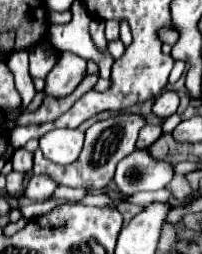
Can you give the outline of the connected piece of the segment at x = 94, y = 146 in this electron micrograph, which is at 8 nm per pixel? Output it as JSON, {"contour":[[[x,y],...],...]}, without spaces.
{"contour":[[[123,112],[113,116],[113,118],[95,122],[91,128],[87,128],[87,132],[85,132],[85,146],[81,150],[81,156],[73,164],[69,164],[69,166],[55,166],[53,162],[43,158],[41,150],[35,150],[33,174],[47,172],[47,176],[51,176],[51,180],[55,180],[59,186],[85,188],[89,192],[103,190],[113,180],[115,166],[119,164],[119,160],[123,160],[125,156],[129,156],[135,150],[135,140],[137,140],[137,134],[139,134],[143,124],[145,124],[145,120],[141,116],[123,114]]]}

